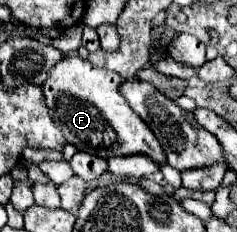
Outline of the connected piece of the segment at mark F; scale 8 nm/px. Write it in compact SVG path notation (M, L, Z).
M65 56L49 70L41 90L53 122L63 132L67 142L77 146L77 150L101 158L143 152L163 164L165 154L161 152L161 144L149 126L145 126L145 122L141 122L141 118L137 118L137 114L131 110L129 102L121 94L121 84L123 78L115 72L97 68L79 56Z

